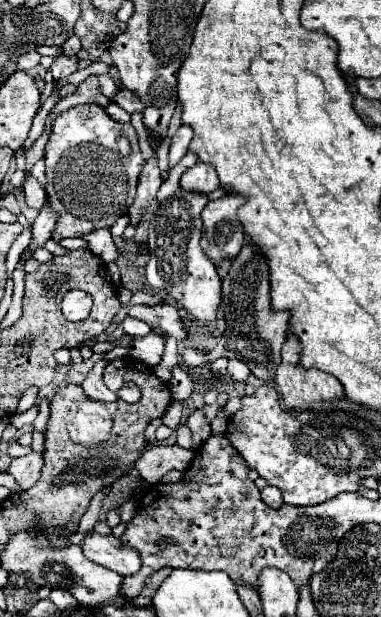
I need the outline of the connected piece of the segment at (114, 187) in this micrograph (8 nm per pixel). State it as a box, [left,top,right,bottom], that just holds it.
[44,104,144,242]

